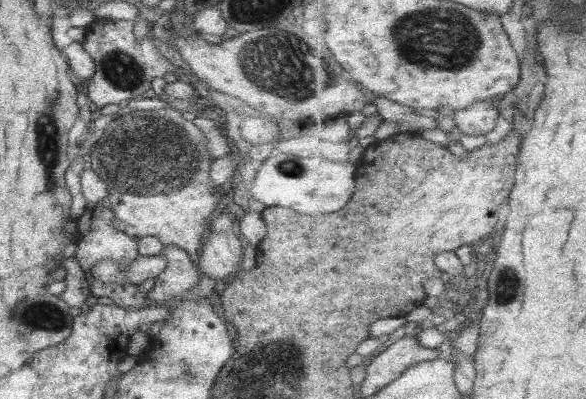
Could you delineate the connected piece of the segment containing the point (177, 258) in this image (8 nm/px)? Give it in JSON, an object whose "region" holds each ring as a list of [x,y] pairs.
{"region":[[[174,245],[163,247],[160,255],[166,259],[166,266],[153,278],[154,287],[147,292],[147,302],[173,304],[187,298],[190,288],[199,281],[199,273],[194,269],[191,259]]]}

